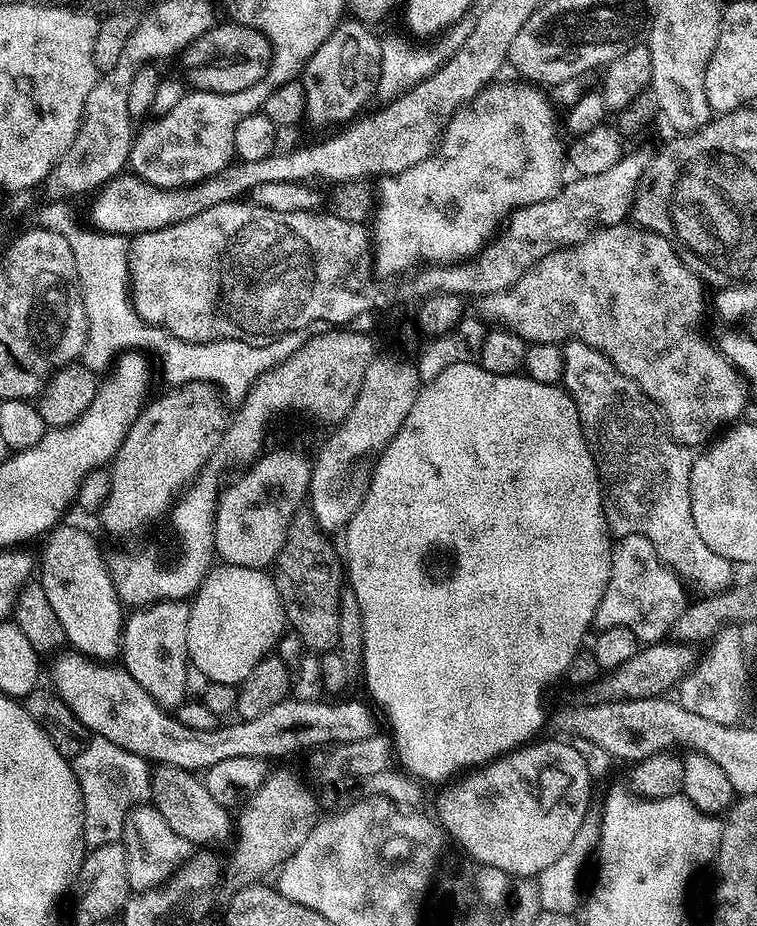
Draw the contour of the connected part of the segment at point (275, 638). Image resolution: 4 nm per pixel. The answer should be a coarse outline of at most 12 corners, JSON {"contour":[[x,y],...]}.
{"contour":[[220,562],[190,604],[188,659],[239,686],[285,631],[275,579]]}

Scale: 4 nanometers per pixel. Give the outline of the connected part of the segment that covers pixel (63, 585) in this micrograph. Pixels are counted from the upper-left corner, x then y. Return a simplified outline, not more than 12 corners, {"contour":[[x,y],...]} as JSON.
{"contour":[[84,528],[52,529],[42,587],[81,656],[122,652],[125,605]]}

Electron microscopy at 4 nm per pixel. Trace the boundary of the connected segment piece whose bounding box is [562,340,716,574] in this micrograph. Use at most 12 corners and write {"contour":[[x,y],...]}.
{"contour":[[563,345],[608,531],[678,574],[716,560],[693,449],[594,346]]}

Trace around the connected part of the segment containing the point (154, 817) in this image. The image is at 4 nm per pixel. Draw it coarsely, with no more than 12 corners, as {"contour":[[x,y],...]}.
{"contour":[[151,806],[122,843],[136,894],[167,885],[194,855]]}

